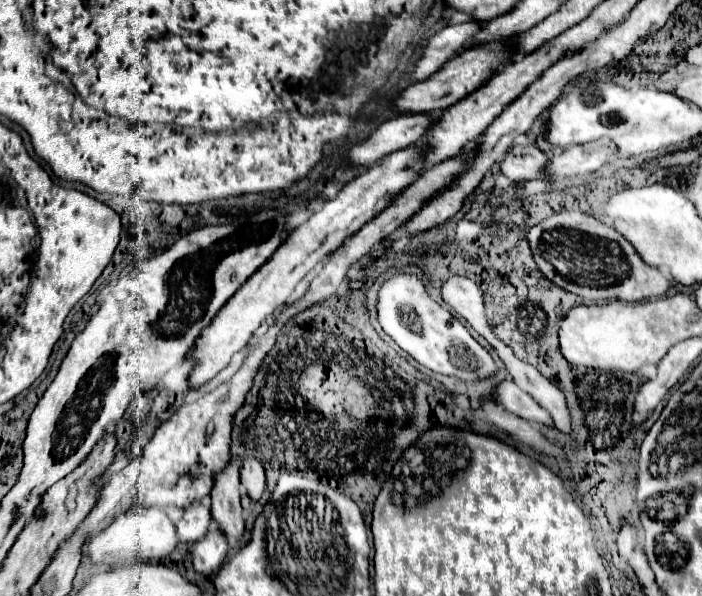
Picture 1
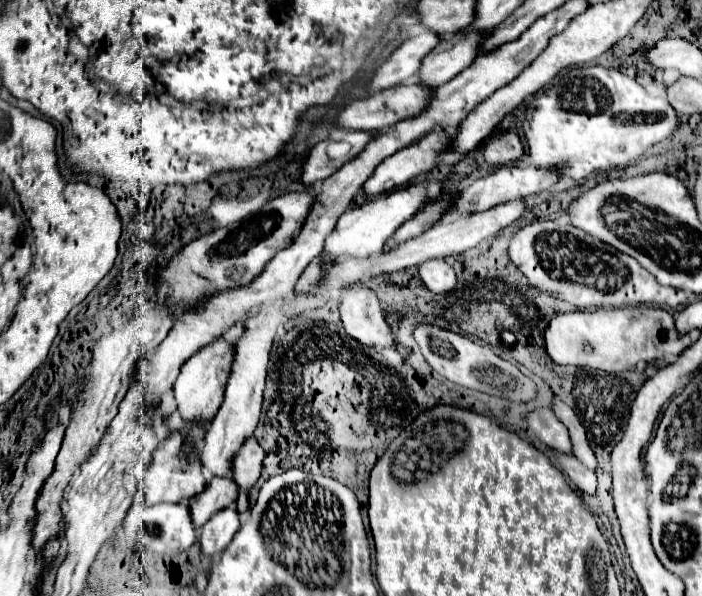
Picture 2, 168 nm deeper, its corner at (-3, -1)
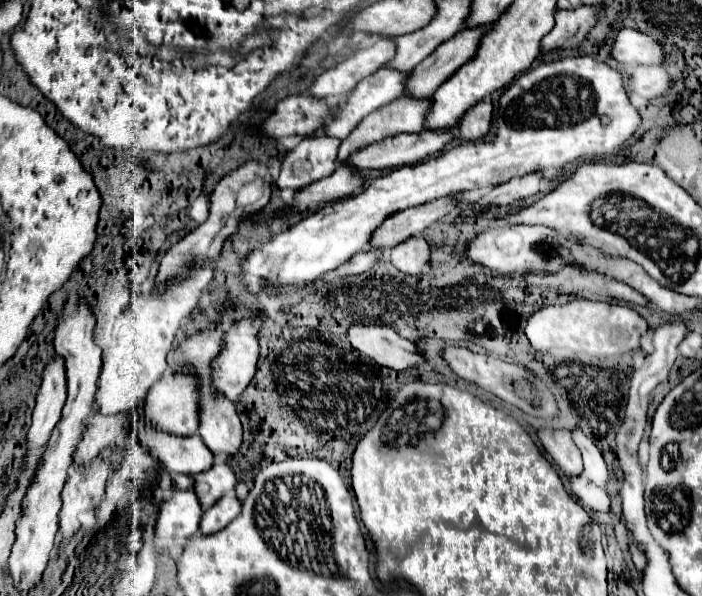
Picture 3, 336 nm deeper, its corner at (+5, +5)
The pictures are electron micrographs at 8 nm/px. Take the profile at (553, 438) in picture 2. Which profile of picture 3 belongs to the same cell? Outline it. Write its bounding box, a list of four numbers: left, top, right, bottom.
[537,427,583,477]

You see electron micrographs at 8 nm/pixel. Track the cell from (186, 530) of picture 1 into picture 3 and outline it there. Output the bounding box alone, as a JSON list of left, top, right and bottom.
[193,463,237,509]

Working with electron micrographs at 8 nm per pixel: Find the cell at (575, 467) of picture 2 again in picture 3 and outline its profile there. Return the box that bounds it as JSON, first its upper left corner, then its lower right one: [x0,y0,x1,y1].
[569,475,609,511]

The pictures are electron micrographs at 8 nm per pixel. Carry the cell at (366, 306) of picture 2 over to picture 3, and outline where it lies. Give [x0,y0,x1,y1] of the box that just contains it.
[347,325,423,371]

